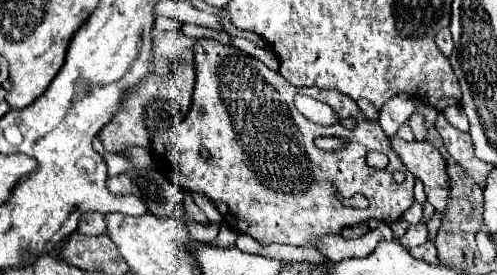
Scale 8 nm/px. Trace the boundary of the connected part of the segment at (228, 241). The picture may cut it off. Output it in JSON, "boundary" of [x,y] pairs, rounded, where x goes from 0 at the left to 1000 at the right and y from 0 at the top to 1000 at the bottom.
{"boundary":[[[447,811],[447,825],[443,825],[443,847],[439,847],[435,876],[427,876],[427,884],[435,884],[435,895],[441,898],[461,898],[471,891],[475,862],[479,862],[479,847],[471,847],[471,833],[463,833],[455,811]]]}

